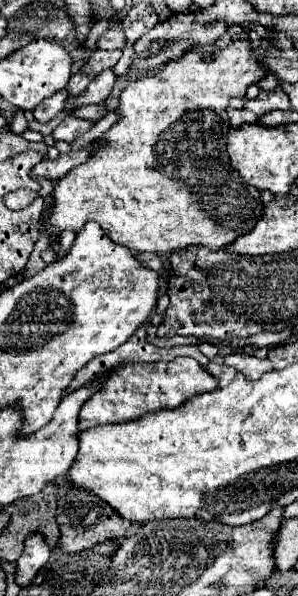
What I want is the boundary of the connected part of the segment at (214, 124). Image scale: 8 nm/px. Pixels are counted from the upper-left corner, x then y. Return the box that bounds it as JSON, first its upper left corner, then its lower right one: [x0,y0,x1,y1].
[41,40,269,254]

